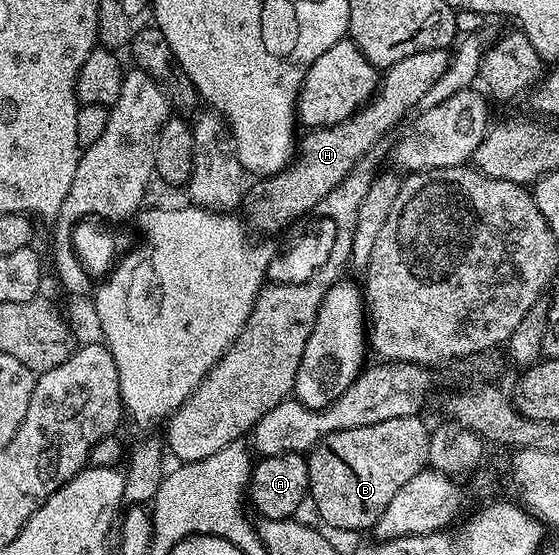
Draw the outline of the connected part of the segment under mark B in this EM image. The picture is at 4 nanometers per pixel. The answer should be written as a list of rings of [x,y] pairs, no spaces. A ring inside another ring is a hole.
[[[419,415],[393,417],[393,421],[377,421],[377,425],[361,425],[361,429],[341,429],[320,439],[306,456],[309,469],[309,497],[315,502],[320,520],[326,526],[349,529],[360,533],[370,532],[375,522],[389,509],[389,501],[405,481],[417,477],[427,466],[431,432]]]

